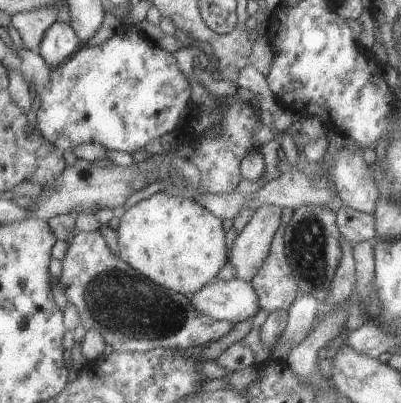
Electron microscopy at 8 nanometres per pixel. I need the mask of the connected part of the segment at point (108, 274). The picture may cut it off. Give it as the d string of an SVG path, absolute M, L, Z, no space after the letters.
M100 231L75 234L62 259L61 275L55 282L64 290L67 301L77 309L80 322L87 331L91 329L99 331L104 341L113 347L114 352L145 352L156 348L185 352L199 351L226 335L234 327L234 324L226 320L211 320L199 312L189 296L170 291L145 279L113 251Z

